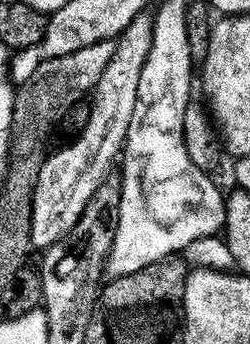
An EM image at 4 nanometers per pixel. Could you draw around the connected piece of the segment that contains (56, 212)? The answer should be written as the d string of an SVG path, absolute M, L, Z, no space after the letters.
M131 69L131 77L100 77L93 89L94 99L87 125L79 139L57 153L52 152L43 164L35 185L31 213L31 245L34 250L56 248L71 235L99 183L108 176L114 161L116 164L124 150L135 111L141 75L139 69Z

